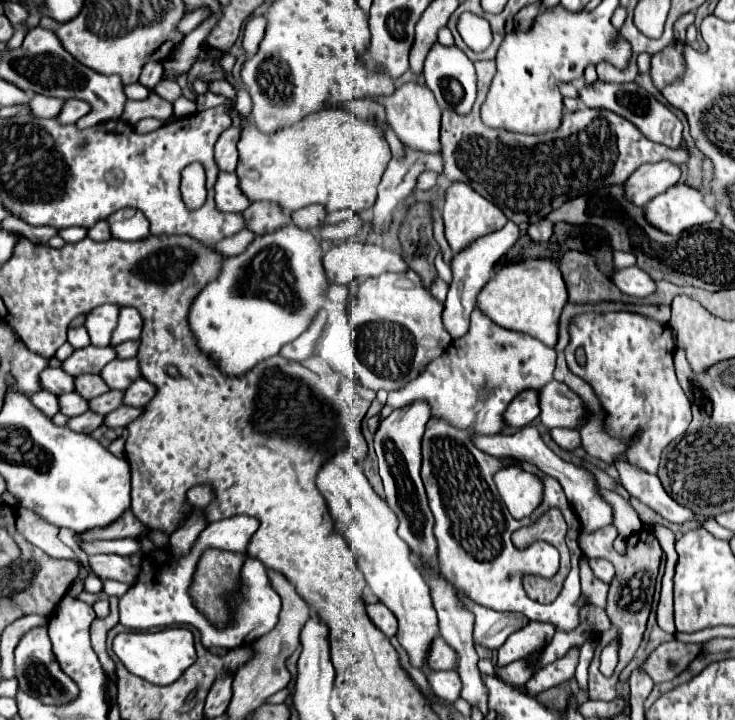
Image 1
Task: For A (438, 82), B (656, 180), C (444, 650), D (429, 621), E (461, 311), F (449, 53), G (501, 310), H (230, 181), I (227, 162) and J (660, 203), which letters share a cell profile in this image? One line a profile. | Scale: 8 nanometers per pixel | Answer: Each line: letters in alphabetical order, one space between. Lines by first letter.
A F
B
C
D
E
G
H
I
J

